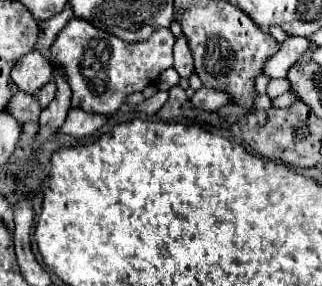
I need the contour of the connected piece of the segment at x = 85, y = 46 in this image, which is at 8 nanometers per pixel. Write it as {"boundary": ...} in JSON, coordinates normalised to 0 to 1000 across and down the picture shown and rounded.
{"boundary":[[[224,63],[155,161],[155,217],[217,294],[224,371],[298,399],[354,399],[410,322],[441,322],[516,238],[534,231],[540,126],[522,98],[484,105],[460,147],[391,154],[385,140],[298,105],[286,84]]]}

